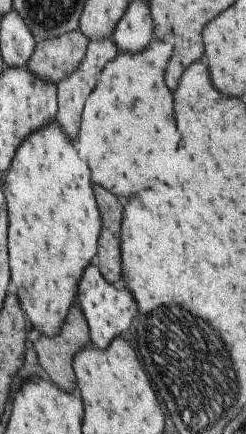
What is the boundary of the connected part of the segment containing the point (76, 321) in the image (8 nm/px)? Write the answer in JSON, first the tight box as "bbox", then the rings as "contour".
{"bbox":[31,303,91,394],"contour":[[[77,303],[72,304],[67,317],[62,323],[60,332],[56,336],[50,338],[49,336],[38,336],[38,334],[34,334],[32,335],[31,340],[38,359],[38,364],[41,365],[43,371],[47,373],[52,383],[61,391],[65,391],[65,393],[71,394],[73,391],[77,393],[76,377],[72,370],[72,361],[74,355],[79,350],[91,345],[88,325],[86,324],[86,319],[84,318],[79,305]]]}

